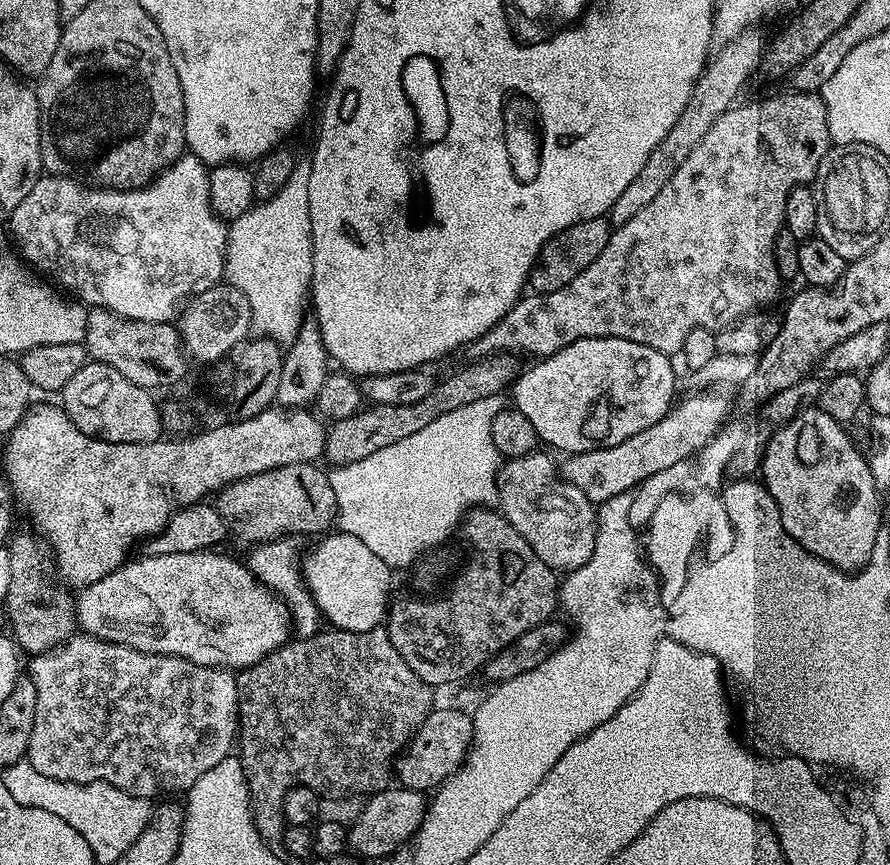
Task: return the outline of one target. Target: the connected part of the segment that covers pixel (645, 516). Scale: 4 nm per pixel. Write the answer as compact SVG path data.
M731 419L725 423L714 438L710 438L710 442L706 442L706 446L702 446L702 450L695 456L670 466L670 470L661 470L658 474L650 474L650 478L643 480L634 490L632 496L630 522L633 528L647 529L650 518L654 518L654 510L658 510L662 498L666 498L670 494L694 494L695 492L710 492L719 489L725 483L731 459L737 450L741 449L749 429L750 424L747 424L746 421Z

